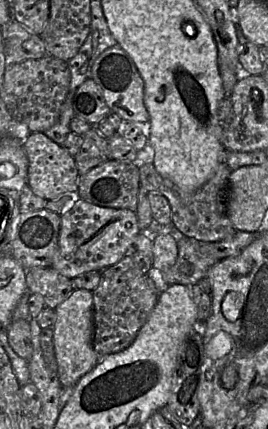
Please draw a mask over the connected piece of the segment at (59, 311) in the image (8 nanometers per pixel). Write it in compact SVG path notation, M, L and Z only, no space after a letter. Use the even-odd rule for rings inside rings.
M74 289L55 309L53 340L59 382L66 389L74 389L80 378L88 373L100 360L92 345L93 295L86 289Z

